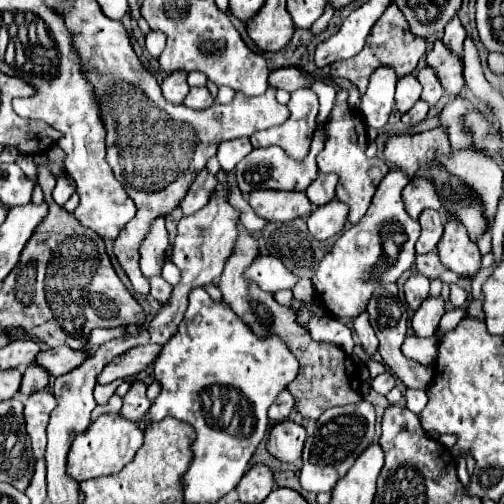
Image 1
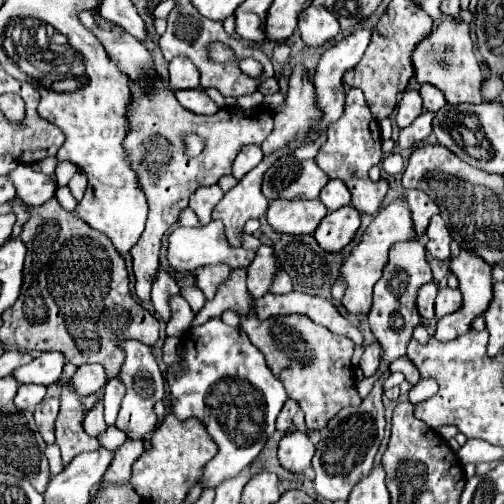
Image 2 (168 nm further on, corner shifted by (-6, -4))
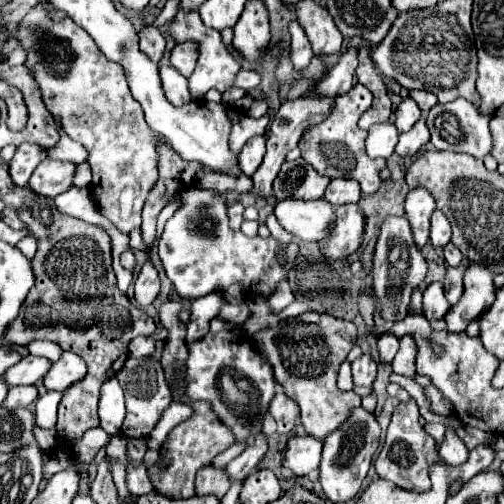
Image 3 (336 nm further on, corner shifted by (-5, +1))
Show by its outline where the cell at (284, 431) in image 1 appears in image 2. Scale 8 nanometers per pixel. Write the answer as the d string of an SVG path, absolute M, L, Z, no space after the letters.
M292 432L280 440L278 460L286 470L302 474L310 466L312 456L314 456L314 444L306 434Z

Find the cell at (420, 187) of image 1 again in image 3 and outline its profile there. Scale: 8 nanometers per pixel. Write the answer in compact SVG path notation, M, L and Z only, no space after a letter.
M415 187L407 193L405 215L411 223L411 231L417 247L423 247L429 239L429 219L433 211L435 211L435 199L425 187Z

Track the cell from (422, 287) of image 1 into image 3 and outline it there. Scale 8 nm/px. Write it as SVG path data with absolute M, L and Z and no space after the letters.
M439 281L423 287L423 315L429 321L443 319L447 309L449 309L449 303L443 295L443 285Z

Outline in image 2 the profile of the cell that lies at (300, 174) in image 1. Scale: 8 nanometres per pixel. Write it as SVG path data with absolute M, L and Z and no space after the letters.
M286 156L266 172L262 192L268 200L314 200L328 180L326 172L322 172L314 160L296 160L294 156Z

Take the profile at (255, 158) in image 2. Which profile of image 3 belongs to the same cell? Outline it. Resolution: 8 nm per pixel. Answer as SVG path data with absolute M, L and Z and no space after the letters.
M253 137L239 153L239 167L245 175L253 175L257 167L261 165L261 159L265 155L265 137Z

